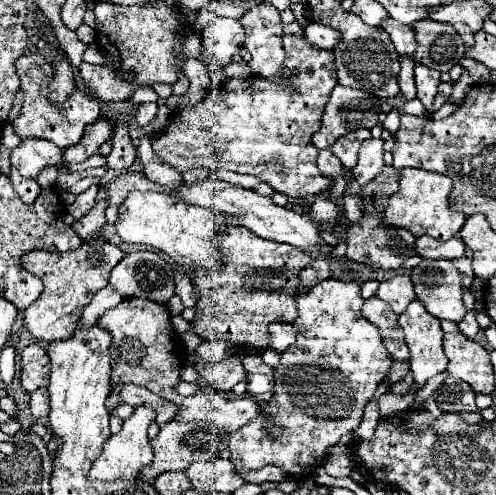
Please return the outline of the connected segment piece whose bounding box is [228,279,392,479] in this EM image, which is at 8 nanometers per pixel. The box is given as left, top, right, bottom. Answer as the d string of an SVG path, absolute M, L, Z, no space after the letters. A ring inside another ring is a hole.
M324 279L316 287L312 287L308 293L300 291L296 295L296 303L298 303L298 317L294 321L298 329L296 341L292 343L292 347L288 347L282 353L280 365L274 369L272 399L268 403L260 403L260 417L264 419L252 419L240 429L231 432L228 449L230 461L236 467L260 469L264 465L276 465L284 469L284 473L290 477L306 479L312 469L324 463L326 449L336 445L344 433L352 433L360 425L366 403L372 399L376 387L382 383L382 379L388 375L392 367L392 355L382 345L382 337L378 329L372 323L368 323L360 313L364 299L360 297L358 283ZM266 419L270 419L272 425L280 427L282 431L278 435L270 435L266 431L268 427Z

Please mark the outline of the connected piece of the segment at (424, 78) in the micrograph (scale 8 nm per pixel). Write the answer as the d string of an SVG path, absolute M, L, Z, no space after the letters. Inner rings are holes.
M420 63L416 65L416 97L422 101L426 109L430 109L434 103L438 83L440 83L440 71L432 71L430 67L424 67Z

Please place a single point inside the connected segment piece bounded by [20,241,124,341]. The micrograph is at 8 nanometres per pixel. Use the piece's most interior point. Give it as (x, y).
(71, 279)

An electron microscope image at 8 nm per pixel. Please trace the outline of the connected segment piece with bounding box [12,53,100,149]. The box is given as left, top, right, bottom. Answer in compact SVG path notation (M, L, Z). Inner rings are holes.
M28 53L28 55L22 55L18 61L16 61L16 69L18 69L18 75L22 79L22 89L24 89L24 105L22 105L22 113L18 119L12 121L12 127L16 131L16 135L20 139L28 139L28 137L36 137L36 139L46 139L46 141L52 141L54 145L66 149L66 147L72 147L76 145L82 135L84 135L84 127L88 123L94 123L98 117L100 117L100 103L96 103L96 99L90 99L88 95L84 95L82 91L76 91L72 95L72 99L68 99L64 103L64 109L56 109L48 103L48 83L52 79L52 65L36 55L36 53ZM36 65L44 71L44 83L34 83L30 77L28 77L28 69Z

